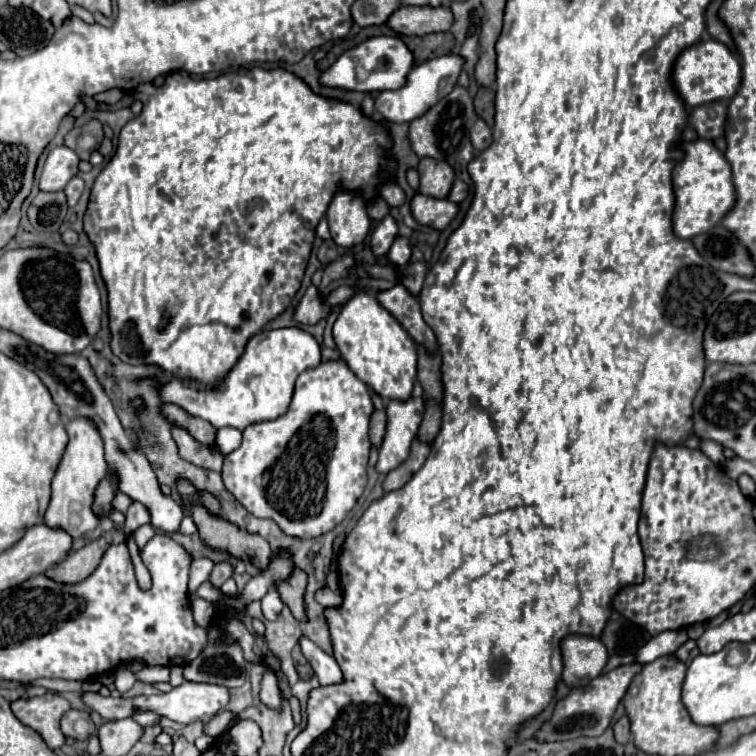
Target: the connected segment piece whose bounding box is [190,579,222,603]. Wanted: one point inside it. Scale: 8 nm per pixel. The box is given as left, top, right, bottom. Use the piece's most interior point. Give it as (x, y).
(207, 591)

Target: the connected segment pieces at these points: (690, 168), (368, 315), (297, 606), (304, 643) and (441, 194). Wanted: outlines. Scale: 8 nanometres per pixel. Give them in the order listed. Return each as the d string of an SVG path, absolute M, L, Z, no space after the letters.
M698 139L684 143L684 159L672 171L672 185L676 197L676 215L672 217L674 235L680 239L692 239L704 231L710 231L730 213L736 203L736 189L732 183L732 171L726 157L716 149L714 143Z
M358 291L340 311L334 323L334 341L342 359L380 397L392 401L406 401L412 395L416 379L416 343L402 329L402 325L378 303L368 291Z
M294 569L294 573L292 573L290 579L286 579L284 583L278 583L280 597L284 599L284 603L290 607L292 615L298 621L308 621L308 617L306 617L306 605L304 605L306 581L308 581L308 575L302 569Z
M302 637L300 639L300 647L304 657L310 661L320 685L338 685L344 683L344 675L340 671L340 665L336 663L336 659L328 653L324 653L320 647L316 647L310 639Z
M424 157L418 165L418 173L420 173L420 193L422 195L430 195L438 199L448 197L452 183L454 183L454 169L448 163Z

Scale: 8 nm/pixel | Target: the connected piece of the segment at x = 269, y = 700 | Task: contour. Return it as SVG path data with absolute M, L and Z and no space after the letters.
M266 671L262 675L262 681L260 681L260 701L266 707L274 709L274 711L278 711L282 707L282 693L278 689L278 679L276 679L276 675L272 671Z

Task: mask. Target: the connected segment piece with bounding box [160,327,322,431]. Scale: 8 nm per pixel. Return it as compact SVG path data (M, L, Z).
M296 327L262 331L248 341L238 363L216 385L196 389L196 385L184 385L182 381L172 379L160 389L160 395L164 401L186 409L190 415L210 421L216 429L236 427L244 431L252 423L272 421L284 415L292 399L296 377L302 371L316 367L320 361L320 345L310 333Z

